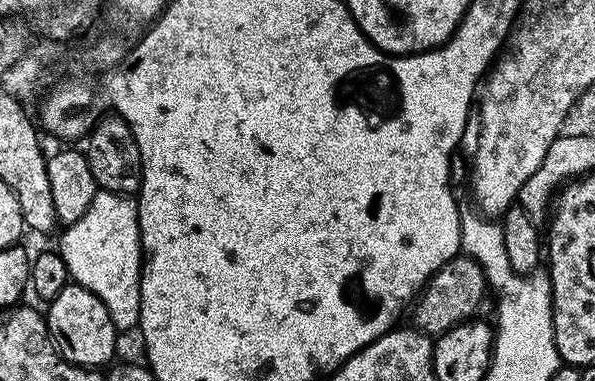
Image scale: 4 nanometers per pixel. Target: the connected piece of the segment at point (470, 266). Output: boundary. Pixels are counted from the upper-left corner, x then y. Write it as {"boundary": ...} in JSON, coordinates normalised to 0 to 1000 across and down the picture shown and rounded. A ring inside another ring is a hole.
{"boundary":[[[783,664],[763,672],[733,714],[696,798],[692,850],[726,885],[760,871],[763,856],[790,840],[812,790],[818,759],[810,688]]]}

